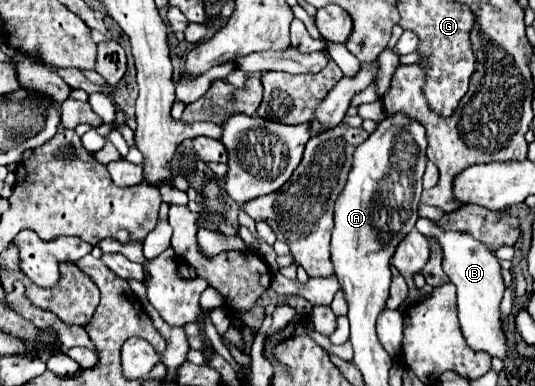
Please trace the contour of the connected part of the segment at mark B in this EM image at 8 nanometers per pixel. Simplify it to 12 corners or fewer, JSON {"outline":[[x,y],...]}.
{"outline":[[430,219],[416,229],[436,237],[444,271],[458,287],[468,345],[506,359],[498,258],[468,233]]}

